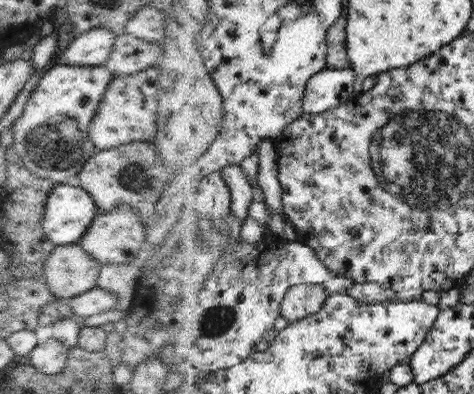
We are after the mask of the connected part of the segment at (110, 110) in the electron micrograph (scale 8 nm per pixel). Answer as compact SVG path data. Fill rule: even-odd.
M156 63L138 73L129 76L116 76L110 80L89 125L89 136L96 151L138 141L152 141L155 138L157 103L161 88L159 77L160 63Z

